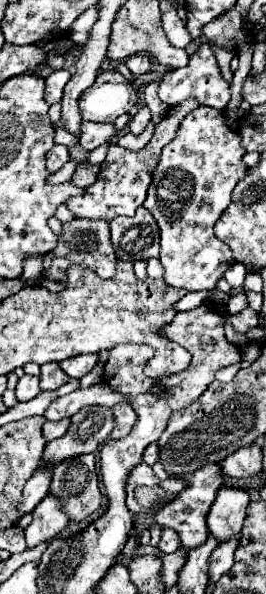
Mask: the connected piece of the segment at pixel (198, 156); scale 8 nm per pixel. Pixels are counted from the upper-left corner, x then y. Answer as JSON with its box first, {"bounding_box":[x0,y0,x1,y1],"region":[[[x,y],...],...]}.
{"bounding_box":[144,105,248,291],"region":[[[198,105],[194,111],[190,111],[182,119],[176,137],[162,149],[162,157],[154,169],[144,207],[154,215],[160,227],[160,263],[164,267],[164,279],[172,287],[182,287],[186,291],[212,291],[216,281],[232,267],[234,257],[230,247],[226,247],[224,241],[214,235],[214,225],[230,205],[234,187],[248,173],[248,167],[242,163],[244,153],[246,151],[240,145],[238,133],[226,123],[224,111],[208,105]]]}

